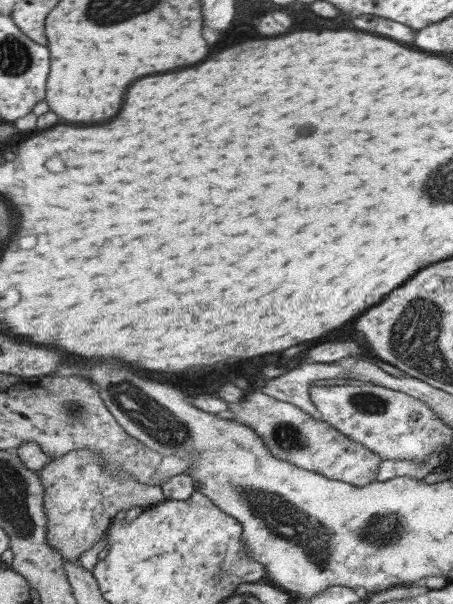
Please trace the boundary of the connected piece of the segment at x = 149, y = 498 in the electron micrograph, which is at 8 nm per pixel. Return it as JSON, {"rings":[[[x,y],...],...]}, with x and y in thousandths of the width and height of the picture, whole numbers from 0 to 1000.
{"rings":[[[166,743],[117,758],[95,775],[82,781],[82,790],[91,796],[95,806],[95,849],[99,849],[99,899],[126,917],[135,919],[143,929],[174,930],[174,919],[185,911],[196,909],[205,899],[214,897],[227,881],[238,874],[241,861],[245,861],[263,844],[278,844],[289,839],[307,838],[316,843],[358,833],[362,821],[353,805],[333,805],[298,796],[280,780],[254,776],[254,783],[230,775],[227,760],[219,750],[196,743]]]}

